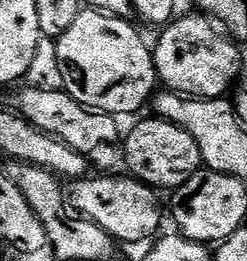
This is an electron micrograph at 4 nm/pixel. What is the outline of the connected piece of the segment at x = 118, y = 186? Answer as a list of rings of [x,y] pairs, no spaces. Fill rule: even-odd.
[[[122,175],[99,176],[96,180],[80,178],[70,181],[70,207],[84,220],[101,226],[101,230],[105,230],[108,236],[120,245],[143,243],[146,245],[152,238],[160,235],[159,227],[163,224],[163,216],[165,220],[164,209],[163,212],[159,209],[159,200],[155,197],[158,196],[156,189],[149,187],[148,184],[142,184],[130,175]]]

